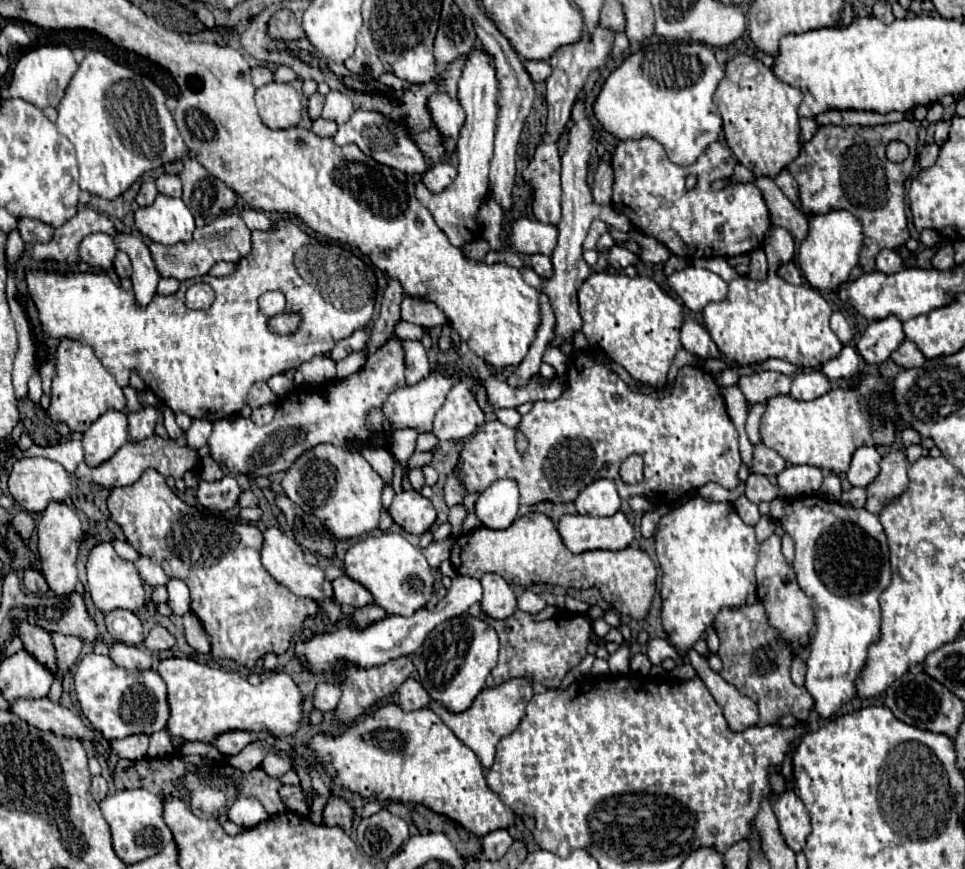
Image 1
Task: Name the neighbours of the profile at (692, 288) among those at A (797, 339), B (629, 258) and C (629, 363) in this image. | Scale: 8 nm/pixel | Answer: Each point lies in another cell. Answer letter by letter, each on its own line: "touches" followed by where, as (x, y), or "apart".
A: touches (716, 301)
B: apart
C: touches (679, 300)

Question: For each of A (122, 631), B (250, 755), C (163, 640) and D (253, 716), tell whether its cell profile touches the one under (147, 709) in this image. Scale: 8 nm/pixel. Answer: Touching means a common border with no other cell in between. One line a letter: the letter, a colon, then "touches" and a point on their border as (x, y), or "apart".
A: apart
B: apart
C: apart
D: touches (166, 696)

